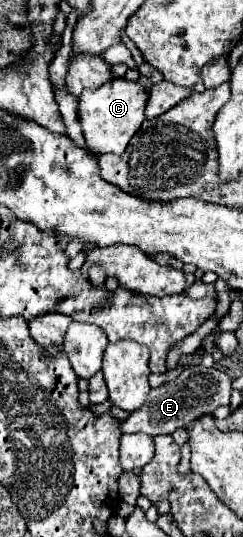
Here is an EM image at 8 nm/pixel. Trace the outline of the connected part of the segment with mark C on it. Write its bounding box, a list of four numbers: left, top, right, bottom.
[79,78,147,156]

